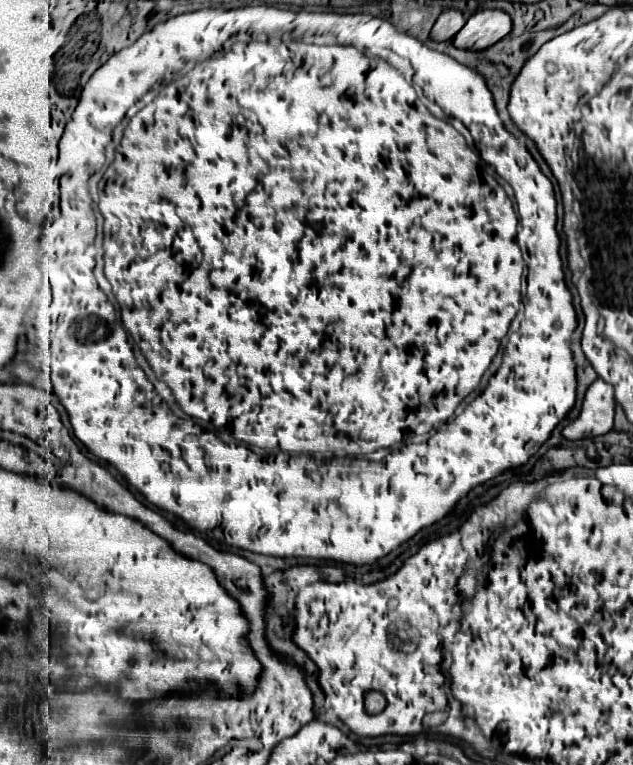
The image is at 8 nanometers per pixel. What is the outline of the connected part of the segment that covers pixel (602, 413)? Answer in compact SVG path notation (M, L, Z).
M596 379L586 391L582 413L568 427L564 427L562 435L570 441L606 435L614 425L614 407L614 387Z

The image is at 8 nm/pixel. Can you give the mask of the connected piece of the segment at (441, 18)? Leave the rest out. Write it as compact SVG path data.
M444 9L438 15L430 37L434 41L438 41L438 43L440 41L450 41L464 27L464 23L466 23L466 19L464 19L464 15L458 9Z

